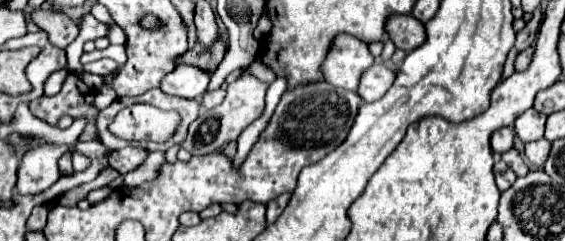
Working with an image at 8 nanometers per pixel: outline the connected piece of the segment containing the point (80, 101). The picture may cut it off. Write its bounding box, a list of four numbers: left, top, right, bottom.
[30,74,98,140]

